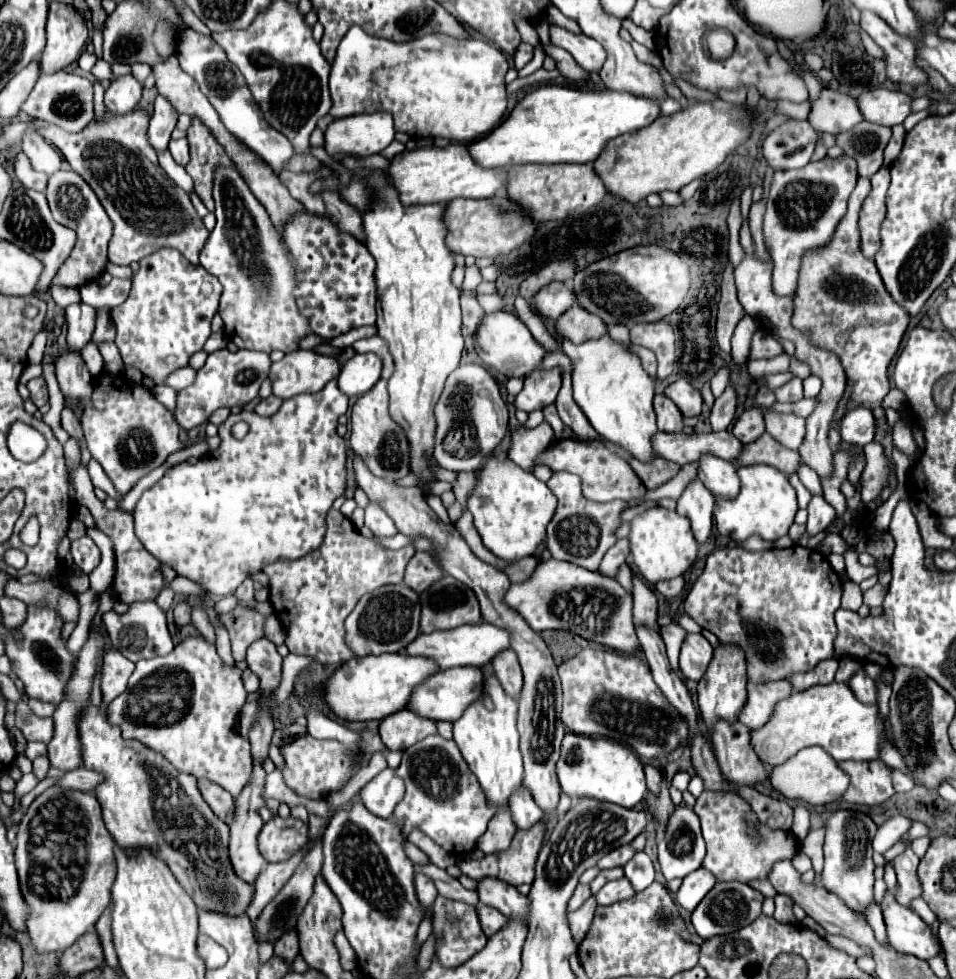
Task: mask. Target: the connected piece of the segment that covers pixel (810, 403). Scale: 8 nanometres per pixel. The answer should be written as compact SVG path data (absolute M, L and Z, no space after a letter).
M802 398L800 402L794 402L794 404L780 404L780 402L776 402L772 408L776 412L794 412L800 418L808 418L812 414L814 406L818 406L818 398Z

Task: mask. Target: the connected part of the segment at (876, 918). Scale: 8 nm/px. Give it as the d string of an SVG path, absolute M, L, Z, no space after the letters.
M870 904L864 914L866 914L870 926L874 928L874 934L878 934L876 938L878 938L880 942L886 942L886 928L884 928L884 920L882 920L882 910L880 910L880 906L878 906L878 904Z

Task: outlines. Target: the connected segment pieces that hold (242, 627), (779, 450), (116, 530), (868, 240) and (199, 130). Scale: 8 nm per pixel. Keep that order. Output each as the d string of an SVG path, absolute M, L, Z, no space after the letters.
M236 606L232 612L222 614L220 622L226 626L228 634L230 634L230 642L232 642L232 654L234 660L244 660L248 646L262 638L262 622L264 616L252 608L242 608Z
M762 434L758 440L750 444L744 444L742 454L733 466L747 466L766 464L778 468L784 474L796 472L800 464L800 454L782 446L778 440L770 438L768 434Z
M78 462L78 466L74 466L72 470L72 486L76 490L76 498L80 504L84 504L92 516L96 518L96 526L110 536L112 544L114 544L114 552L116 552L116 568L114 568L114 580L112 580L112 596L124 604L132 604L132 602L148 602L148 600L156 600L156 596L160 594L160 590L164 588L164 574L160 564L146 552L146 548L140 544L140 540L134 534L134 516L130 512L120 512L120 510L106 510L102 506L102 502L94 496L92 492L92 482L88 476L88 470L82 462Z
M882 166L872 176L872 192L860 210L860 232L862 232L862 254L874 258L880 250L880 226L886 218L886 190L890 184L890 172Z
M192 118L192 124L188 128L188 142L190 142L190 162L186 164L186 172L194 180L196 194L212 212L214 210L214 200L212 200L214 166L218 164L234 166L234 164L230 162L222 146L218 146L210 130L198 118Z

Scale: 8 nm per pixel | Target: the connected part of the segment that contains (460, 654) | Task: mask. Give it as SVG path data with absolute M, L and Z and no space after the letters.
M478 622L478 624L464 624L460 628L452 630L438 630L432 634L420 634L410 646L406 646L406 654L412 656L426 656L438 662L442 670L454 668L454 666L488 666L496 654L510 648L510 632L506 628L494 626L490 622Z

